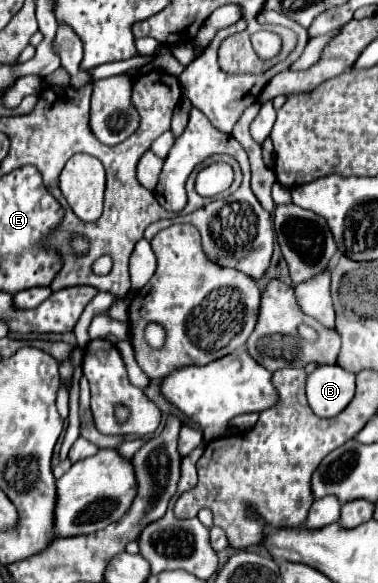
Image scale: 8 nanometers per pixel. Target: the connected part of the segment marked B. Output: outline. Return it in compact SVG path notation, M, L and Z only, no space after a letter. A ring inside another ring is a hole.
M317 365L307 377L309 407L319 417L339 415L355 397L355 375L339 365Z

